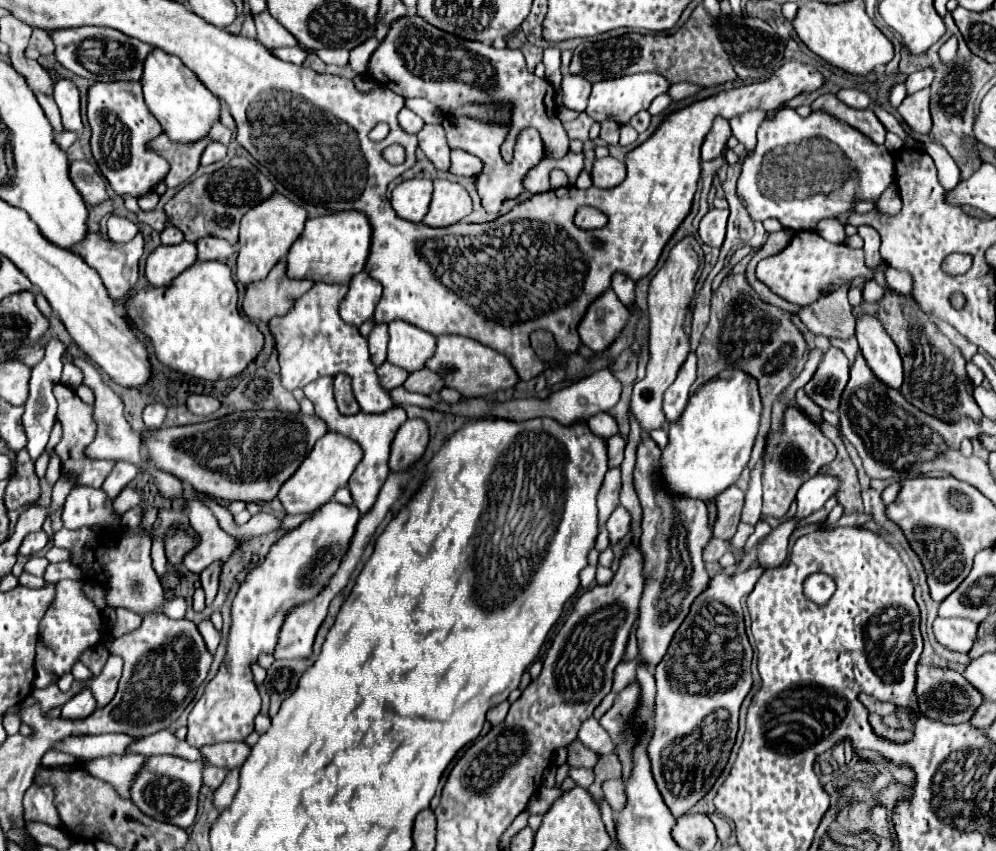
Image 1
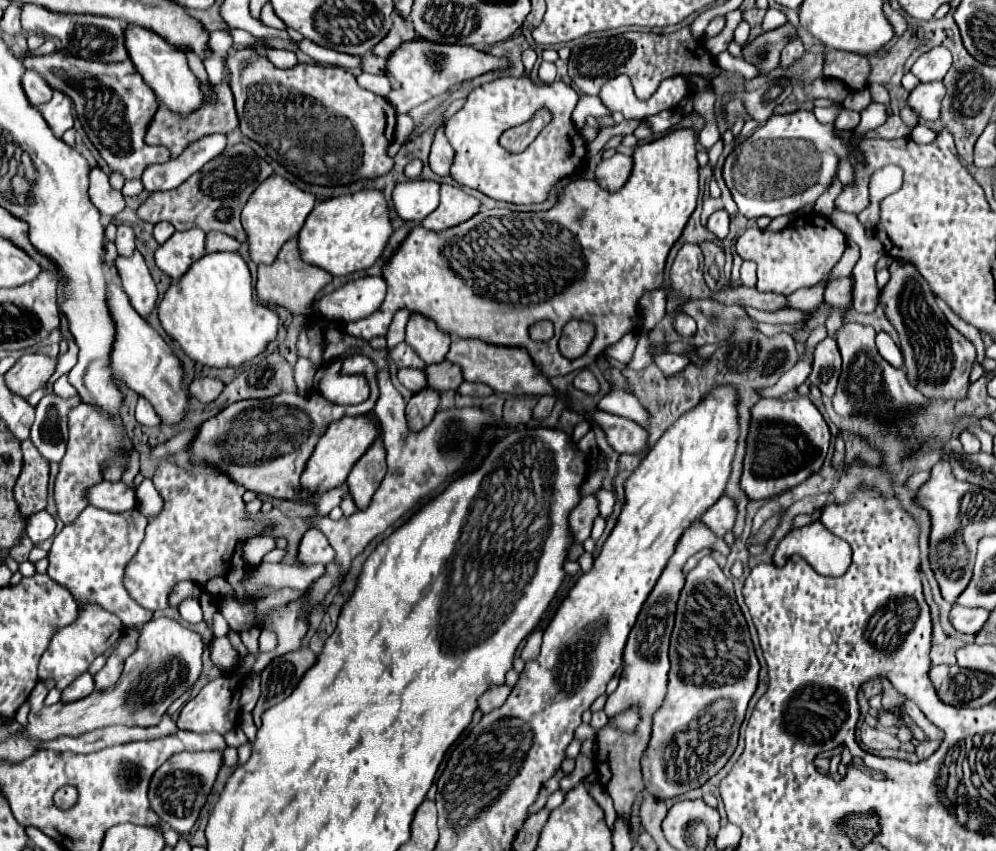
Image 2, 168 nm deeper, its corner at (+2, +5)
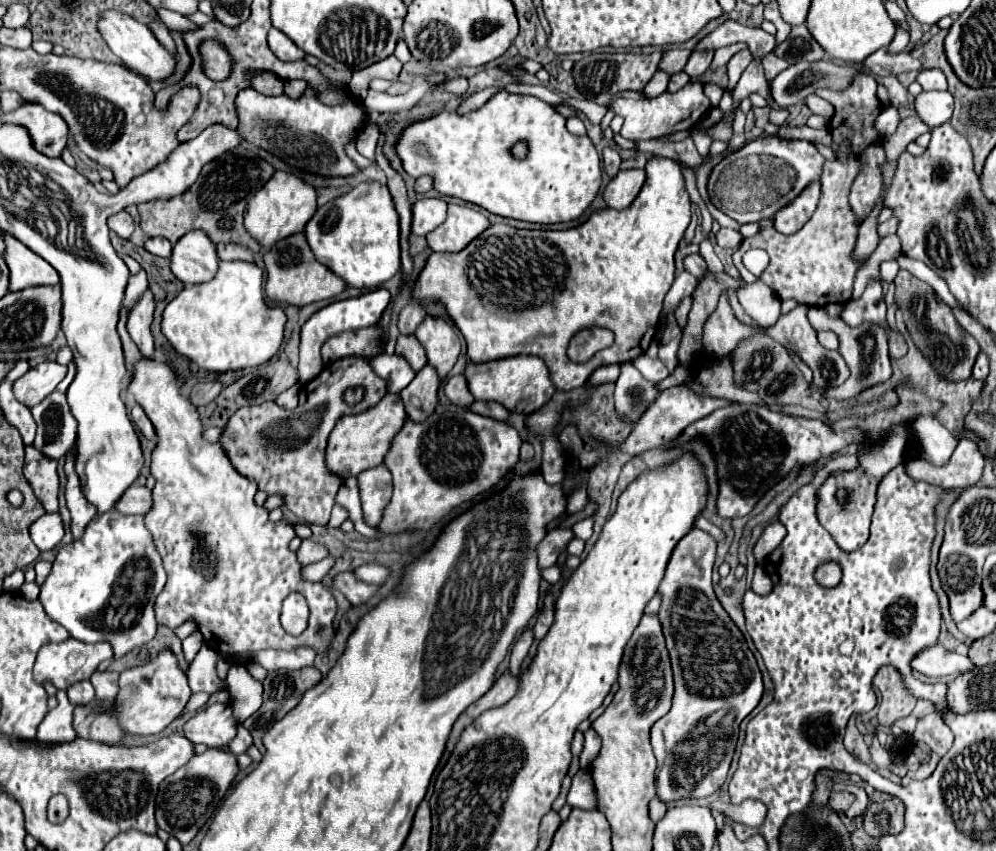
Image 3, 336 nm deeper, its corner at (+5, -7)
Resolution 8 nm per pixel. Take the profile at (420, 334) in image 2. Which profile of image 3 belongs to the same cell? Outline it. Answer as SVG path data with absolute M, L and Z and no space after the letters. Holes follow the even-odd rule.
M427 315L423 323L419 323L415 337L425 347L427 361L437 369L439 377L445 379L447 373L453 369L461 351L461 341L449 319Z

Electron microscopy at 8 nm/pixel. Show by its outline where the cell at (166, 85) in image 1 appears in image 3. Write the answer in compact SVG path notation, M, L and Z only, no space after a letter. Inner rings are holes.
M107 9L103 11L103 15L99 15L99 21L97 21L97 29L101 33L101 37L105 39L105 43L109 45L109 49L121 57L125 61L125 65L129 69L133 69L135 73L143 75L143 77L149 77L149 79L165 79L173 73L175 69L175 59L171 57L171 53L155 39L153 31L131 19L129 15L121 13L121 11L115 11L115 9Z

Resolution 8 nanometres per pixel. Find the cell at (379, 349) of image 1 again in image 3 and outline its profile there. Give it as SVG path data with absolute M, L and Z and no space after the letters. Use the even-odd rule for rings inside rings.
M417 301L409 303L409 305L401 311L401 315L399 315L399 331L401 331L403 335L413 335L415 329L417 329L417 325L425 319L425 315L427 315L425 305L421 305L421 303L417 303Z

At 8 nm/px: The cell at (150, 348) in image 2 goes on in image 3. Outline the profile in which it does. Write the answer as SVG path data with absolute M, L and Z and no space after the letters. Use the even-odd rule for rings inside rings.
M141 359L135 365L129 393L145 409L159 437L151 461L151 475L157 481L153 489L153 509L145 517L145 525L153 533L155 547L161 553L169 575L163 593L155 601L157 623L175 629L185 621L193 621L205 643L223 657L237 657L239 653L255 655L263 649L293 651L297 647L327 653L335 639L333 619L337 613L337 601L327 585L311 583L301 577L303 565L297 561L297 553L289 549L289 543L295 537L293 523L285 517L269 521L269 511L255 505L253 497L257 493L257 483L235 471L221 445L203 439L203 425L197 407L181 395L181 383L165 363ZM293 591L301 593L309 605L309 625L299 637L289 635L279 621L281 603Z

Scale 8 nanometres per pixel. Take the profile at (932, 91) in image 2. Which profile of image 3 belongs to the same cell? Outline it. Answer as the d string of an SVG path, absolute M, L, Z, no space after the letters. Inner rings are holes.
M923 91L915 99L915 111L929 127L939 127L951 119L953 97L949 91Z

